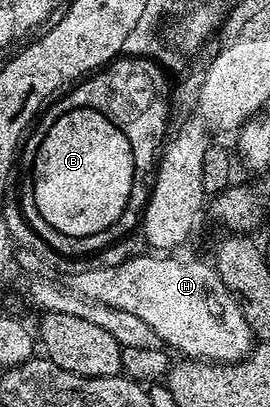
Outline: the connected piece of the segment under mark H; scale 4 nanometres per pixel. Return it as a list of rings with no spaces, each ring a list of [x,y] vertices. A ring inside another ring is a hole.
[[[164,254],[137,256],[121,263],[120,266],[79,272],[76,277],[76,290],[86,300],[94,300],[97,304],[112,306],[113,309],[127,310],[128,314],[142,318],[156,331],[161,343],[171,349],[176,348],[182,352],[181,355],[189,359],[234,363],[249,355],[254,346],[254,335],[247,319],[244,318],[241,301],[228,290],[213,265],[207,261],[188,262]]]

